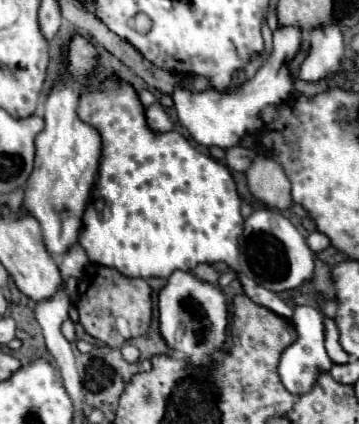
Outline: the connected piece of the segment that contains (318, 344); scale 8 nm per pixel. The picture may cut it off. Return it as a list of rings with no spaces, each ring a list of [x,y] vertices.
[[[309,305],[295,307],[293,325],[297,329],[297,339],[281,353],[277,373],[289,393],[305,395],[313,389],[313,385],[317,383],[317,377],[321,373],[327,373],[333,367],[333,361],[329,359],[325,345],[323,345],[323,317],[315,307],[309,307]]]

